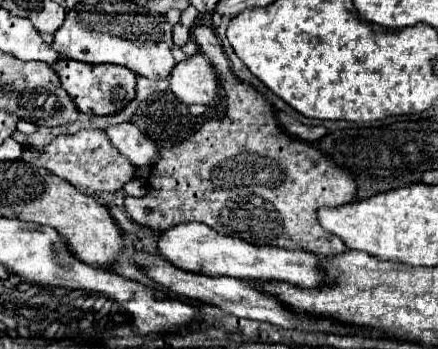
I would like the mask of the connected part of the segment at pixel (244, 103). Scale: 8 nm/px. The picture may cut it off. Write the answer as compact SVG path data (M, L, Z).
M197 25L193 29L193 37L201 53L213 63L221 77L223 103L219 105L219 111L225 113L225 117L205 121L201 129L187 141L179 143L173 149L161 149L161 161L153 167L149 179L151 189L147 189L147 195L143 199L127 197L125 209L137 223L147 225L155 231L165 231L185 221L201 221L221 235L233 235L253 245L303 249L321 257L345 253L347 247L343 245L343 241L335 235L331 237L331 233L319 225L317 209L339 207L355 199L357 183L351 177L351 173L327 161L327 157L319 151L317 145L289 137L289 133L281 129L271 103L263 95L259 95L251 85L235 79L235 75L229 69L229 61L219 45L219 39L215 37L215 31L211 27Z

